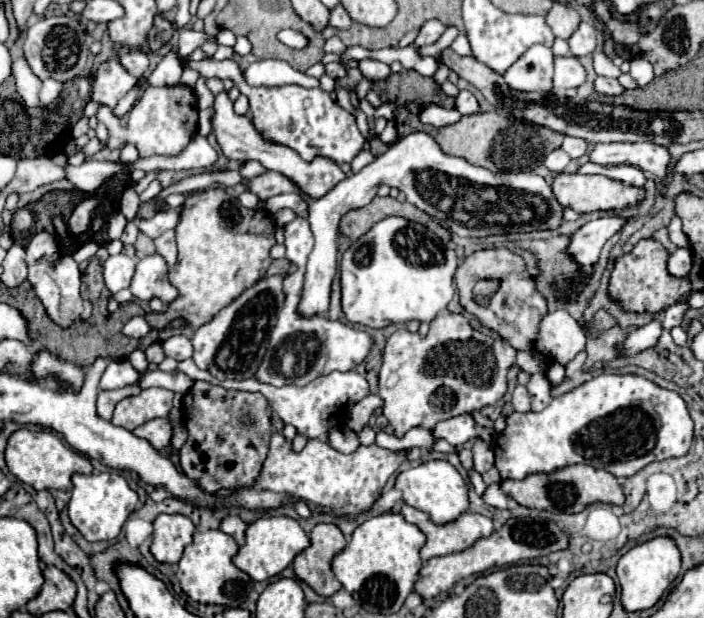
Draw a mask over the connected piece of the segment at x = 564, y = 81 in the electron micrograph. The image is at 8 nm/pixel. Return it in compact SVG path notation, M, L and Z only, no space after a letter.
M556 57L554 59L554 89L580 87L586 79L586 71L576 57Z

